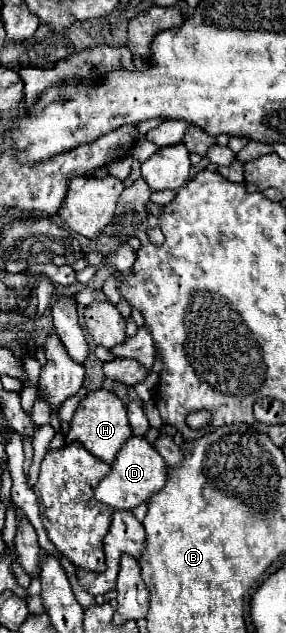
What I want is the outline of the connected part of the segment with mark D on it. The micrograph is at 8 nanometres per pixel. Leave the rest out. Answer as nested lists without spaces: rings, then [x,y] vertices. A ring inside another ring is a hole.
[[[130,436],[126,444],[116,454],[116,460],[110,466],[110,474],[100,480],[96,486],[96,498],[102,504],[112,506],[114,510],[132,510],[140,502],[148,502],[148,498],[162,490],[166,484],[166,464],[162,456],[154,450],[154,446],[148,444],[142,436]]]

